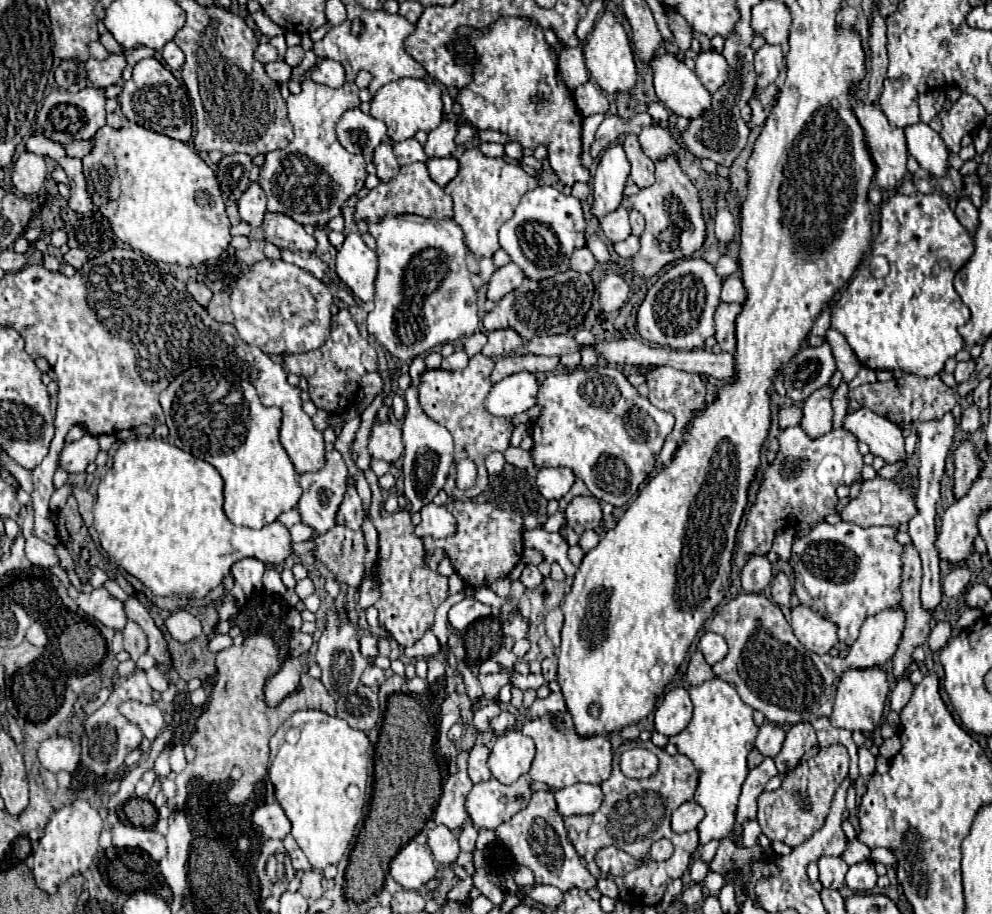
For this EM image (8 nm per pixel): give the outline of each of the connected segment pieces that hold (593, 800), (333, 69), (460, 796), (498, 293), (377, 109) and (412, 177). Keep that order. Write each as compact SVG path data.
M573 784L555 792L557 810L561 816L575 816L575 814L593 814L599 810L603 792L599 786L593 784Z
M325 58L317 66L313 66L311 80L329 88L341 88L345 84L345 68L339 62Z
M461 752L457 756L457 766L459 772L455 776L449 776L449 780L445 782L441 800L433 814L435 824L445 824L451 832L457 832L467 822L465 796L473 786L467 776L467 752Z
M513 262L501 266L493 276L491 276L491 282L487 286L487 298L497 302L501 300L507 292L515 290L521 286L521 282L525 280L525 274L521 272L521 268Z
M401 78L385 84L377 90L371 100L371 116L379 118L387 124L387 134L393 142L401 142L413 138L417 130L431 132L443 122L443 102L441 88L435 82L419 80L419 78Z
M409 164L401 166L401 172L395 180L387 184L379 184L375 190L371 190L363 200L355 206L355 220L381 220L387 214L419 214L425 218L449 218L453 214L453 202L451 198L439 188L427 174L425 164Z

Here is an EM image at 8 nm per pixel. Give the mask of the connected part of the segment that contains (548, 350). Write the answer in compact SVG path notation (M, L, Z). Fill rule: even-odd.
M557 334L557 336L535 336L531 340L525 340L523 348L529 354L543 354L543 356L563 356L575 350L581 350L581 344L577 344L569 334Z

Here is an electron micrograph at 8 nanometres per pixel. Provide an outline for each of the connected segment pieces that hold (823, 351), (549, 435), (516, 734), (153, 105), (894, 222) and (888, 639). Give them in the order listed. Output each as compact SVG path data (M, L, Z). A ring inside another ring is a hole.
M823 342L819 348L809 346L799 350L783 368L787 398L791 398L793 402L807 400L811 392L829 382L833 372L835 360L827 342Z
M609 364L545 376L539 382L537 404L541 406L541 416L531 428L531 458L535 468L567 466L585 482L597 500L613 506L625 506L637 496L639 486L655 470L655 458L675 424L673 414L641 398L623 372ZM633 404L639 406L643 418L641 428L647 430L645 440L637 440L627 428Z
M521 730L501 734L489 756L489 770L501 784L513 784L519 776L527 774L535 758L535 744Z
M155 58L141 60L133 68L133 76L129 82L125 82L123 92L119 96L119 104L123 114L143 128L149 128L157 134L165 134L173 140L189 142L191 140L191 106L187 90L181 88L177 78Z
M893 194L889 198L883 200L881 204L881 230L877 234L877 238L873 240L873 250L871 254L879 254L879 256L885 256L889 262L891 262L891 272L883 278L883 280L877 280L869 274L869 260L863 260L855 278L849 282L845 294L841 296L841 300L831 308L831 326L835 330L839 330L845 340L849 342L849 346L853 348L855 356L859 358L859 362L871 370L907 370L911 374L917 374L917 376L935 376L943 370L945 362L949 358L953 358L961 348L963 348L963 340L957 332L957 326L959 324L965 324L969 320L969 308L965 308L965 304L961 302L961 298L957 296L955 288L953 288L953 278L955 274L959 272L959 268L971 258L973 254L973 240L969 236L969 232L959 224L959 220L955 218L953 210L949 208L949 204L939 196L939 194L915 194L915 196L903 196L903 194Z
M901 606L887 608L869 616L860 628L857 642L853 644L853 666L869 668L883 666L899 644L899 634L905 628L905 612ZM869 638L869 640L861 640Z

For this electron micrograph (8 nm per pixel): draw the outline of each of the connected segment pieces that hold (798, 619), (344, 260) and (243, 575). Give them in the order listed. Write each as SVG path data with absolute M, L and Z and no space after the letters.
M803 604L791 610L791 628L799 642L815 654L827 654L837 644L837 626Z
M347 234L335 264L337 276L351 288L353 296L363 302L373 300L373 282L377 276L377 254L359 238L359 234Z
M243 558L233 564L231 574L237 584L241 584L245 596L251 596L253 592L259 592L263 588L261 576L263 576L265 564L257 558Z

